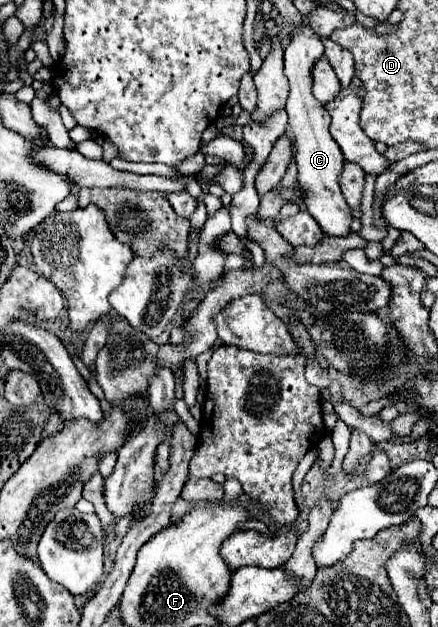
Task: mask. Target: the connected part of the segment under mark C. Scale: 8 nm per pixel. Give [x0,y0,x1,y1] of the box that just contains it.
[285,26,353,236]

